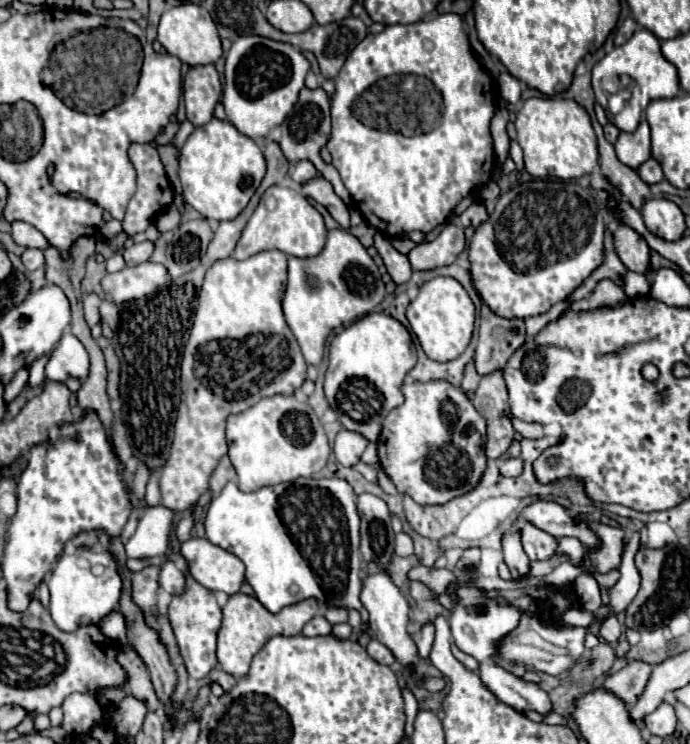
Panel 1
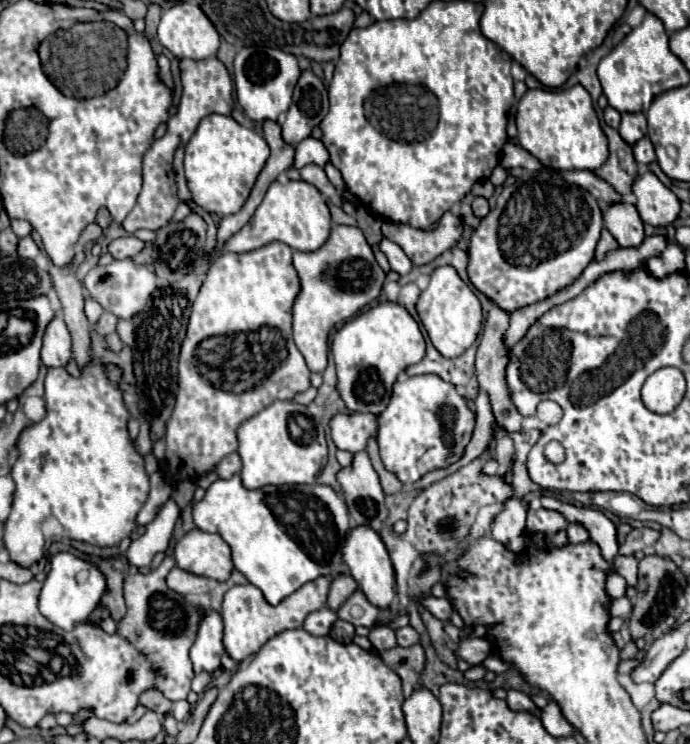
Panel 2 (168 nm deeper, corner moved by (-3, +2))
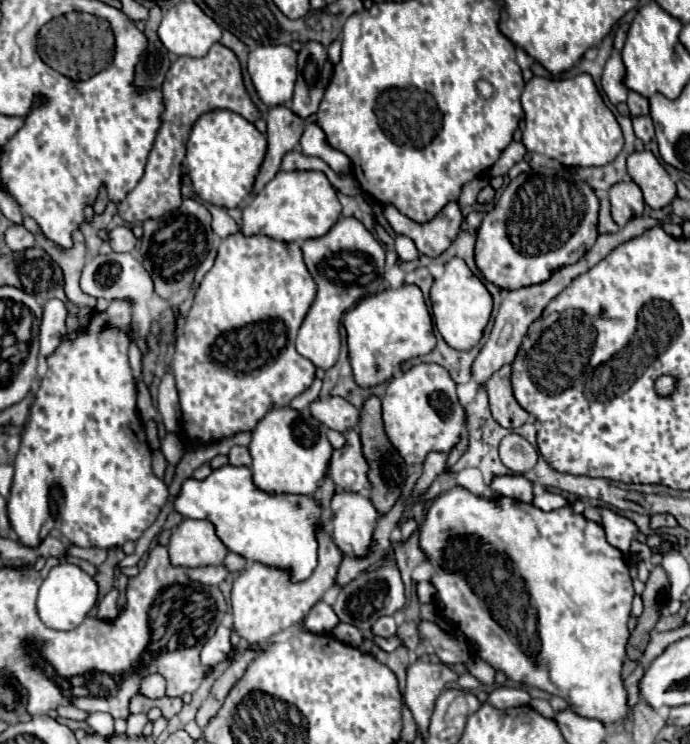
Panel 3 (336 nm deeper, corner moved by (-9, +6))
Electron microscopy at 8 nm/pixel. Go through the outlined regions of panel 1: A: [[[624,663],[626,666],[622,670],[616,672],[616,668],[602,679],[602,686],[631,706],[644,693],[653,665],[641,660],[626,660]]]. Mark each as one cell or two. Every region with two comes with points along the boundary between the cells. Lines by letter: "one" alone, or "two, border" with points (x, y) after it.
A: one

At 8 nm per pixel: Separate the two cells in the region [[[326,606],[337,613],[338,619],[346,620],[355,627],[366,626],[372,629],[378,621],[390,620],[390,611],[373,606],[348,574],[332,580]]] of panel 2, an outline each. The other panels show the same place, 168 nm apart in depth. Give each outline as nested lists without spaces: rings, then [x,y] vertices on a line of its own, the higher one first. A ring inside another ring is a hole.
[[[339,575],[335,580],[332,580],[326,606],[337,613],[342,604],[347,601],[349,596],[353,595],[355,590],[358,590],[358,585],[351,575]]]
[[[355,590],[353,595],[349,596],[339,608],[337,616],[338,619],[346,620],[355,627],[366,626],[366,628],[372,629],[378,624],[378,621],[389,621],[390,611],[373,606],[361,590]]]

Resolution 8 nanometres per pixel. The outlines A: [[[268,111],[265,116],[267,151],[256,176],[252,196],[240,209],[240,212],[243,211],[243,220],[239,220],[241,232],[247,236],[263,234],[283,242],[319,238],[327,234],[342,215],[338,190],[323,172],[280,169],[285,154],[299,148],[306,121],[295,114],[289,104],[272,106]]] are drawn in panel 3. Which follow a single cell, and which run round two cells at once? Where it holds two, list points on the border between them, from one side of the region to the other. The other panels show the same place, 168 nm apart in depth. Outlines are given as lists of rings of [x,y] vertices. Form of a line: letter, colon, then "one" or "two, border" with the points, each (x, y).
A: two, border (279, 168), (274, 176), (252, 196)

